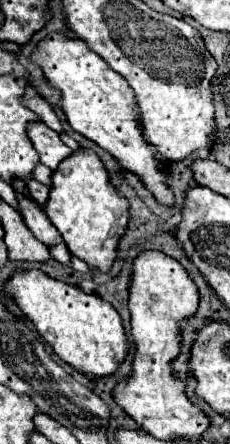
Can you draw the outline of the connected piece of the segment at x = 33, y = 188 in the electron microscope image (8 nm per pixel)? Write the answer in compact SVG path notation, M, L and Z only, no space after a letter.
M33 180L33 182L27 184L27 188L29 188L31 196L33 196L39 204L45 204L45 202L47 202L47 198L49 198L49 186L45 186L45 184Z

